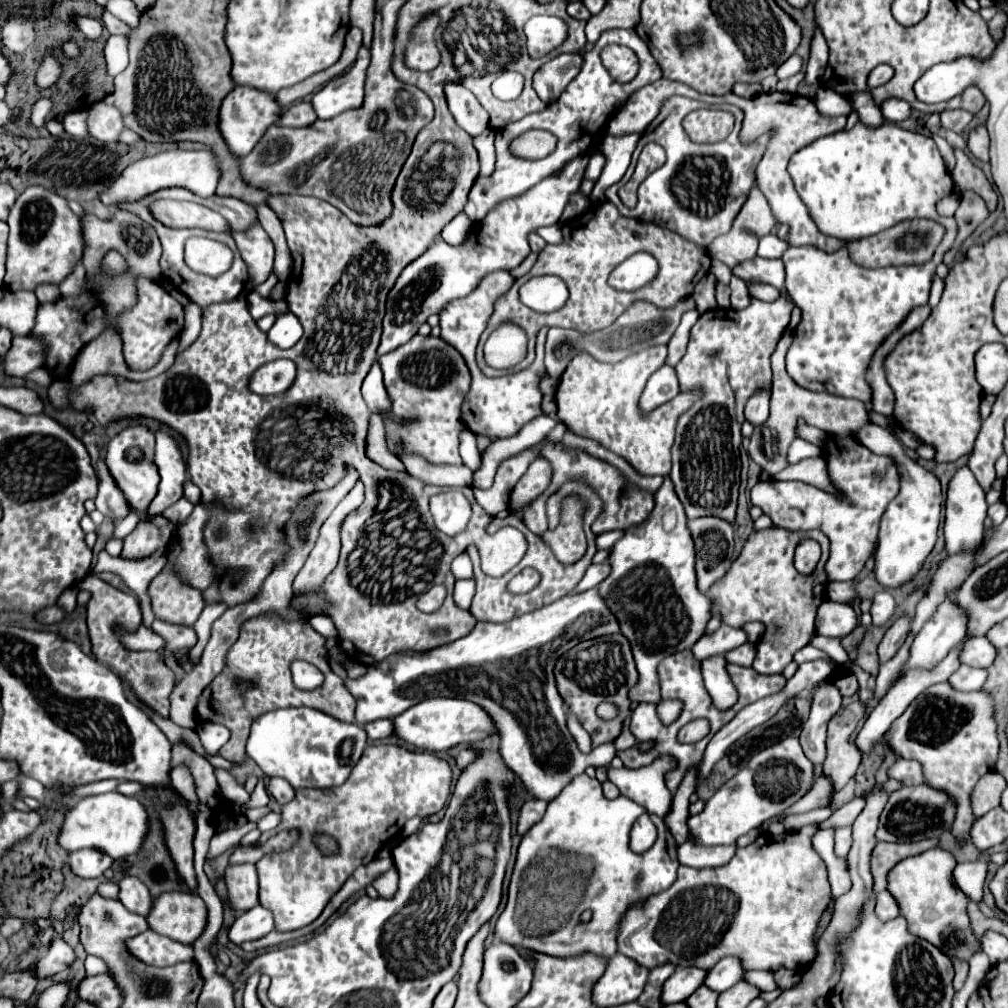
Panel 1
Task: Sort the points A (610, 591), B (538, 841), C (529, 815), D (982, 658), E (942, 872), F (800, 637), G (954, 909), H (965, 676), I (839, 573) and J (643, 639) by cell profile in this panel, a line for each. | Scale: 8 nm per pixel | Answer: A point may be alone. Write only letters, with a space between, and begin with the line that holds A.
A J
B
C
D
E G
F
H
I

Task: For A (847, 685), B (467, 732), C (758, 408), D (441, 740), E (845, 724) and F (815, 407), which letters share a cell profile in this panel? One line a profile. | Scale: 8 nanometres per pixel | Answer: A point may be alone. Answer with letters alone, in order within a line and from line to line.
A
B D
C
E
F

